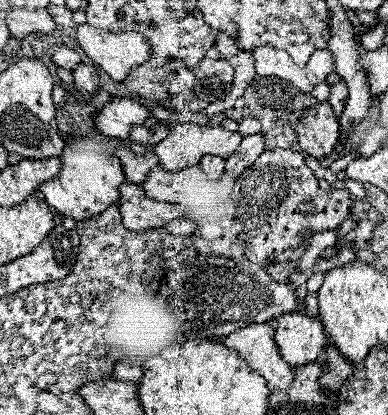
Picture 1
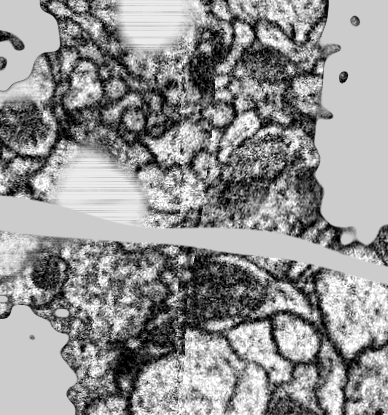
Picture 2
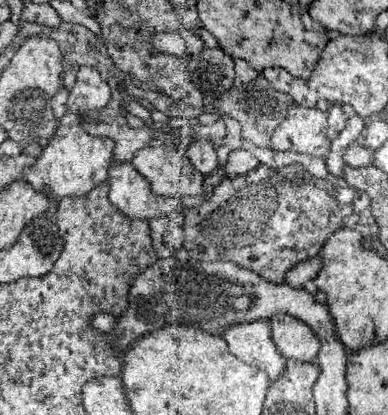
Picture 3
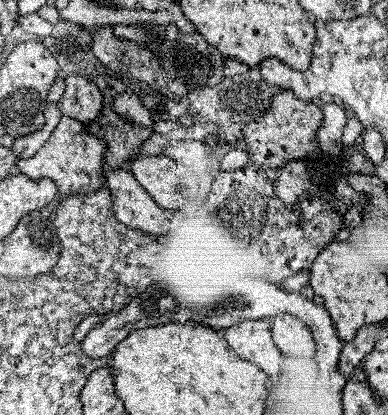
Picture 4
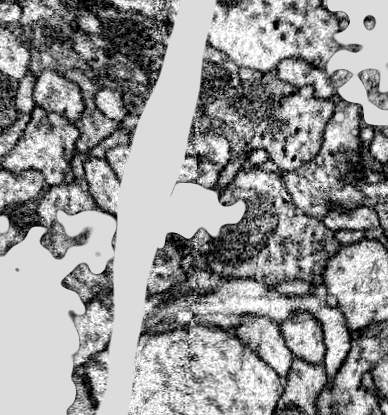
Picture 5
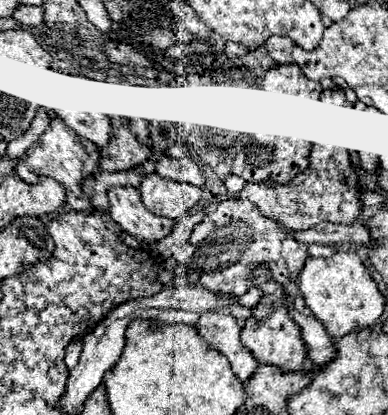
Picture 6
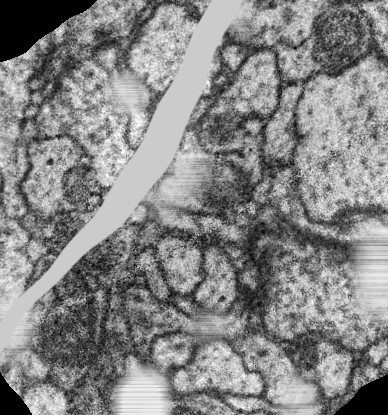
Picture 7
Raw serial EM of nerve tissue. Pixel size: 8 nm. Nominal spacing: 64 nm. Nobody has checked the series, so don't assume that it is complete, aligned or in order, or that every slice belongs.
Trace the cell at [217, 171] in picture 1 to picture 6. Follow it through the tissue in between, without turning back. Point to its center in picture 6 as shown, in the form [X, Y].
[187, 172]

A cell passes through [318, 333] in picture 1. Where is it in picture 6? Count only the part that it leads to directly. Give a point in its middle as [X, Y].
[272, 337]

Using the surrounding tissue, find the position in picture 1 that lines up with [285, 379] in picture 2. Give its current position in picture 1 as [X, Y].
[280, 378]

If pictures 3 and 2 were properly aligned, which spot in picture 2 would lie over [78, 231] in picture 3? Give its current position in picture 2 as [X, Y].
[80, 262]

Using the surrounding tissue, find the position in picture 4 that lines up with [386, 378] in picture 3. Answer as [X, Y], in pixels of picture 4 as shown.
[383, 372]

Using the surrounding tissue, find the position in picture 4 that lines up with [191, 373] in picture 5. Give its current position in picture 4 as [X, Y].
[181, 360]

